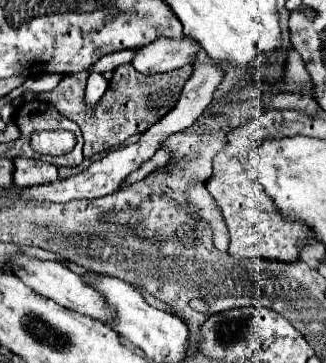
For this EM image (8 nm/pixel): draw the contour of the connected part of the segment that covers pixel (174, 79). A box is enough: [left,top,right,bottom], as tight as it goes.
[55,63,193,159]

